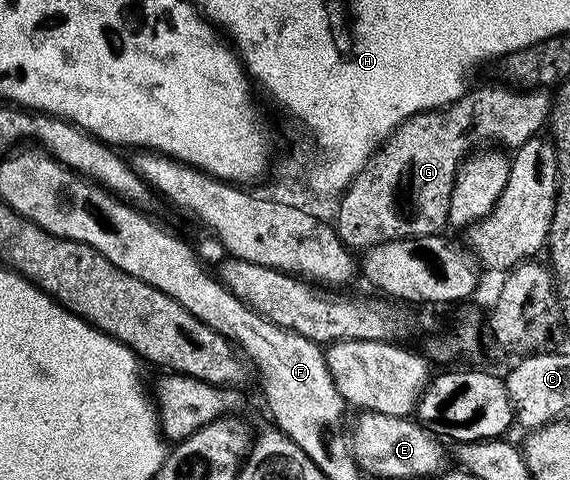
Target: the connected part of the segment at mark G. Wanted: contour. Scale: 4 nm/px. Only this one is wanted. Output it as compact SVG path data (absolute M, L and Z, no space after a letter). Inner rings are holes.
M507 84L501 85L484 85L481 89L475 87L469 88L463 97L460 97L452 105L446 105L443 109L428 109L425 113L415 113L410 119L403 121L396 130L394 130L387 139L372 154L371 161L365 165L363 171L352 181L352 184L344 190L339 198L340 210L336 213L336 221L334 220L334 228L336 234L342 239L342 243L347 245L353 251L363 251L382 244L383 241L397 241L398 239L406 239L407 237L434 237L441 232L440 228L448 225L448 212L450 211L450 195L454 191L454 183L456 182L456 172L460 170L460 163L465 157L469 156L473 151L479 150L481 147L503 147L508 151L519 149L522 143L526 143L531 137L537 136L541 132L540 129L545 128L546 122L550 117L550 97L543 89L529 89L521 91L516 87L509 87Z

